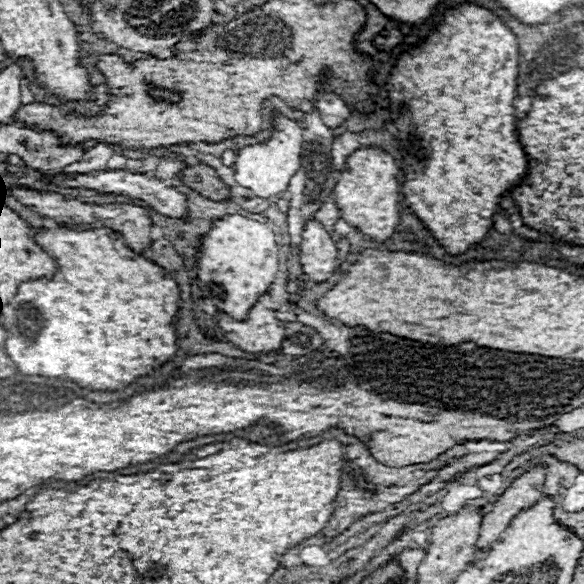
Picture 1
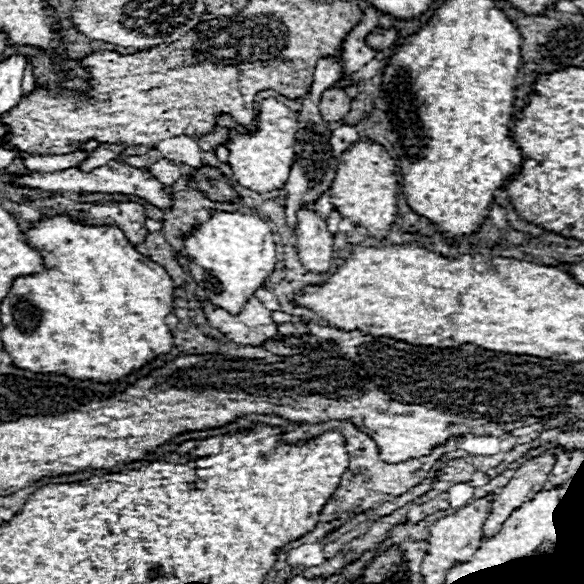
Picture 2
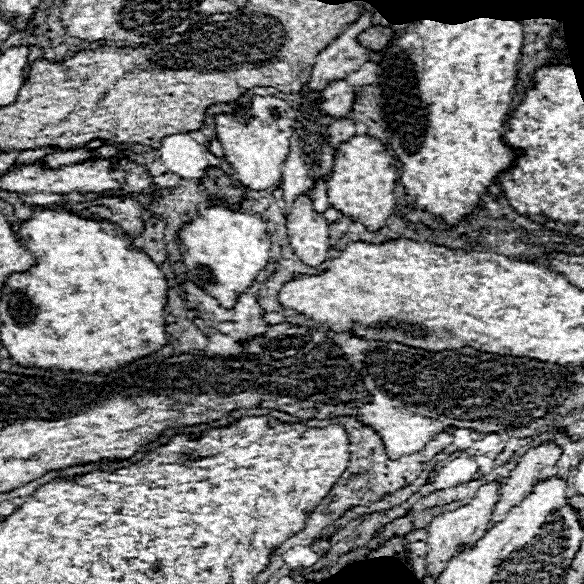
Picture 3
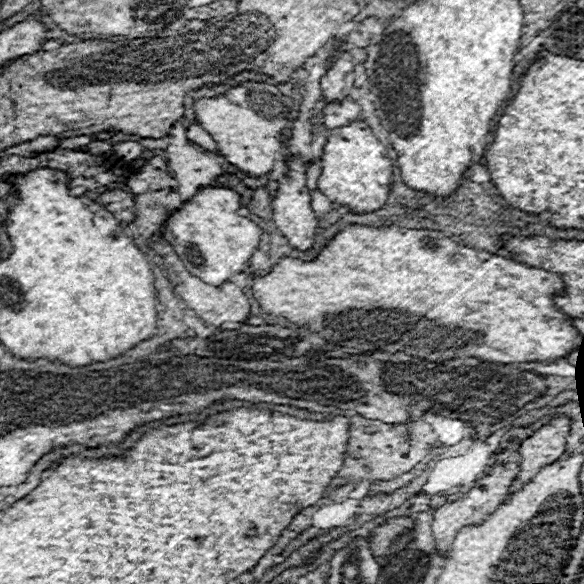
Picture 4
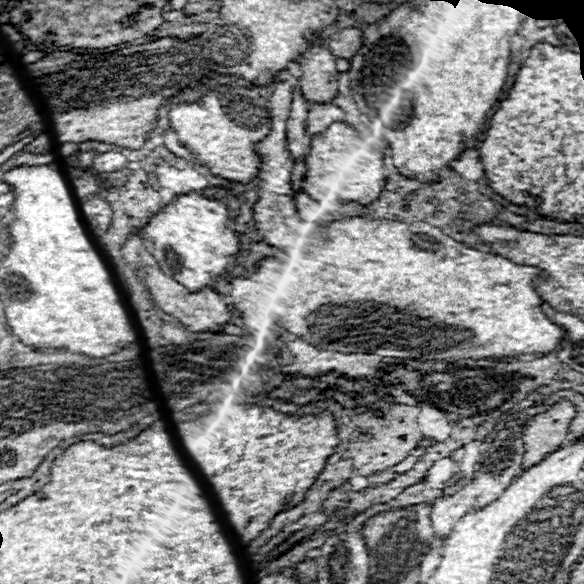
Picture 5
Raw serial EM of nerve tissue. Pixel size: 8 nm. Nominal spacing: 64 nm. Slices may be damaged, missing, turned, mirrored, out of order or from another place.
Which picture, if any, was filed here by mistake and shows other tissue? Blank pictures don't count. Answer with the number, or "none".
none

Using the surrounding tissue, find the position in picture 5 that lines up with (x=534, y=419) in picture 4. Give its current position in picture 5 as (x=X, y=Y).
(x=531, y=417)

